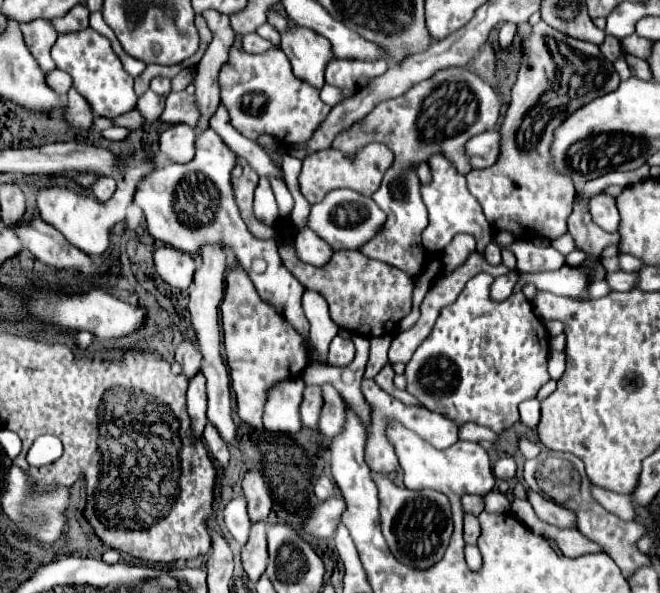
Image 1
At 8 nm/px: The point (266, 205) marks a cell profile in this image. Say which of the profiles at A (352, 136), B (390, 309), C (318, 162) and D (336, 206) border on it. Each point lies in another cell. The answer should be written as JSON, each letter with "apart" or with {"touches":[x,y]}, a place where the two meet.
{"A":"apart","B":{"touches":[253,208]},"C":"apart","D":"apart"}

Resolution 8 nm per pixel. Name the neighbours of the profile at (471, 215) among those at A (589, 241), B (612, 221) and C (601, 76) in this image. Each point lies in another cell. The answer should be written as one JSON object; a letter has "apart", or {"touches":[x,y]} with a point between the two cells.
{"A":"apart","B":"apart","C":{"touches":[479,204]}}

